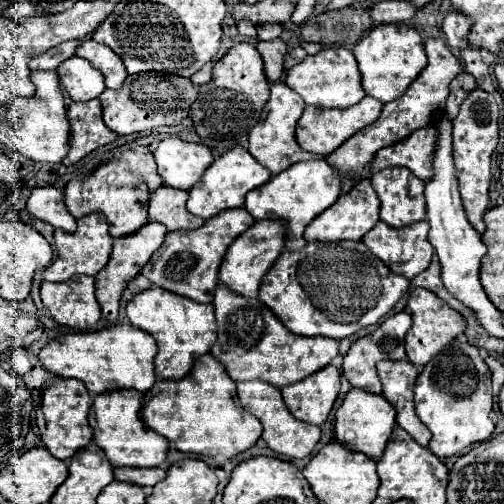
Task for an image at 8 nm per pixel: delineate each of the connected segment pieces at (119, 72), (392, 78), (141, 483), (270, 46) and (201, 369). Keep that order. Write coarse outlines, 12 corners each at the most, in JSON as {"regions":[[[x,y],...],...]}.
{"regions":[[[92,39],[76,55],[104,75],[106,87],[120,89],[128,77],[120,57]],[[404,23],[374,27],[354,57],[366,95],[398,99],[428,63]],[[114,469],[114,479],[154,487],[166,477],[156,469]],[[282,39],[258,41],[268,81],[284,73],[286,43]],[[210,353],[142,409],[178,451],[234,457],[262,435]]]}

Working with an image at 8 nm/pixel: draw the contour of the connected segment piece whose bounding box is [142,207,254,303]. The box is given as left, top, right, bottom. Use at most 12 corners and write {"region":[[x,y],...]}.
{"region":[[244,207],[168,233],[142,275],[212,303],[226,249],[252,225]]}

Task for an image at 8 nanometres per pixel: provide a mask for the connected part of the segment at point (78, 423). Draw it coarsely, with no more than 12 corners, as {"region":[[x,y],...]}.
{"region":[[50,377],[35,421],[42,443],[68,461],[92,441],[92,395]]}

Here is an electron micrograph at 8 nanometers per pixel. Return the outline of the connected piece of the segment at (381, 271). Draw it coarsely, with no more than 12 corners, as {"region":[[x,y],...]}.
{"region":[[362,241],[282,251],[258,299],[344,339],[408,291]]}

